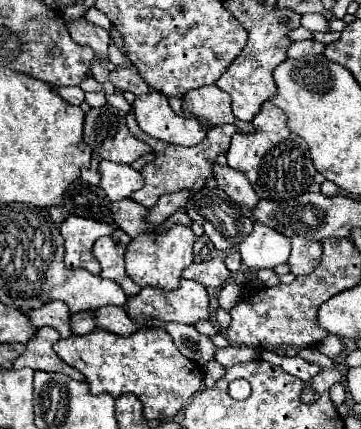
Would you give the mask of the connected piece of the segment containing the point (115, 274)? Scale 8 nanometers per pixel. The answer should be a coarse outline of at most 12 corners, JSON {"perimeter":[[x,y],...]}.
{"perimeter":[[123,230],[95,242],[101,276],[127,296],[141,288],[125,274],[123,254],[131,236]]}

